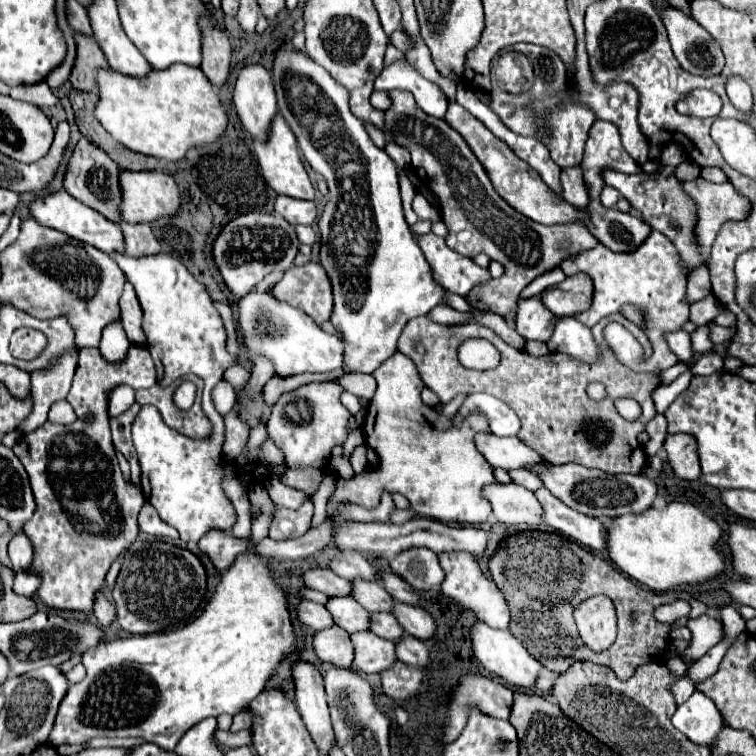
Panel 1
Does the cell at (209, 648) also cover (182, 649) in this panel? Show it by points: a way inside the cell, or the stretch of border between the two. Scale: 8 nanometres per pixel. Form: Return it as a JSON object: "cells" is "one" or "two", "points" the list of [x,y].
{"cells":"one","points":[[182,643]]}

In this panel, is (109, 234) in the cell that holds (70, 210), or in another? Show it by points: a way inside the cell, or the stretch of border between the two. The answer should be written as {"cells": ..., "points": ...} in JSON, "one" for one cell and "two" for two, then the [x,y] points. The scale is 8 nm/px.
{"cells":"one","points":[[90,221],[99,229],[110,229]]}

